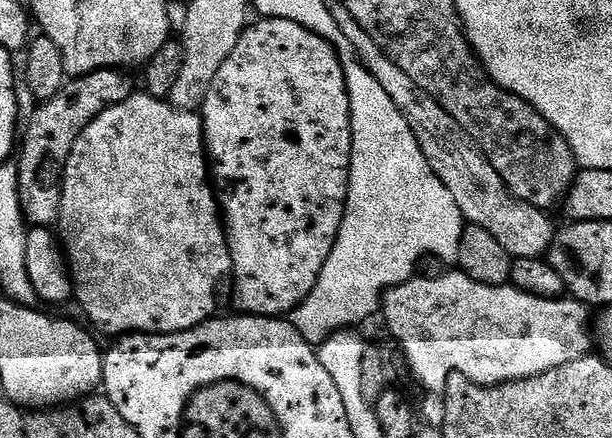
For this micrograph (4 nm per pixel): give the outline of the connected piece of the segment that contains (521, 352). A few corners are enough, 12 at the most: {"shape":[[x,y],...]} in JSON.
{"shape":[[462,272],[389,286],[412,374],[443,392],[550,372],[594,346],[589,307]]}

